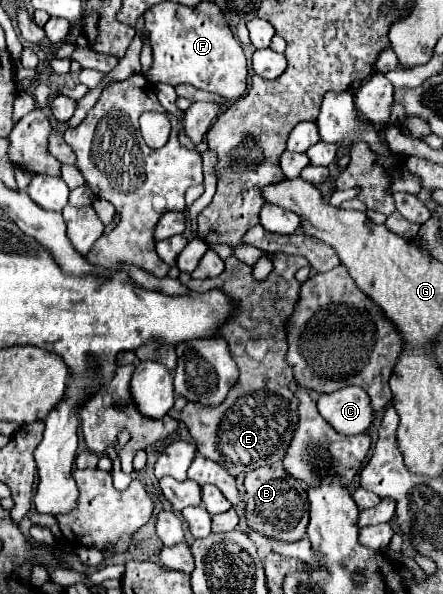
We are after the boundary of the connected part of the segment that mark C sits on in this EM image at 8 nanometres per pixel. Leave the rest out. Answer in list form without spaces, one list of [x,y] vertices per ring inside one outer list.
[[[345,387],[341,391],[321,395],[317,407],[325,421],[343,435],[365,433],[373,419],[371,399],[361,387]]]

